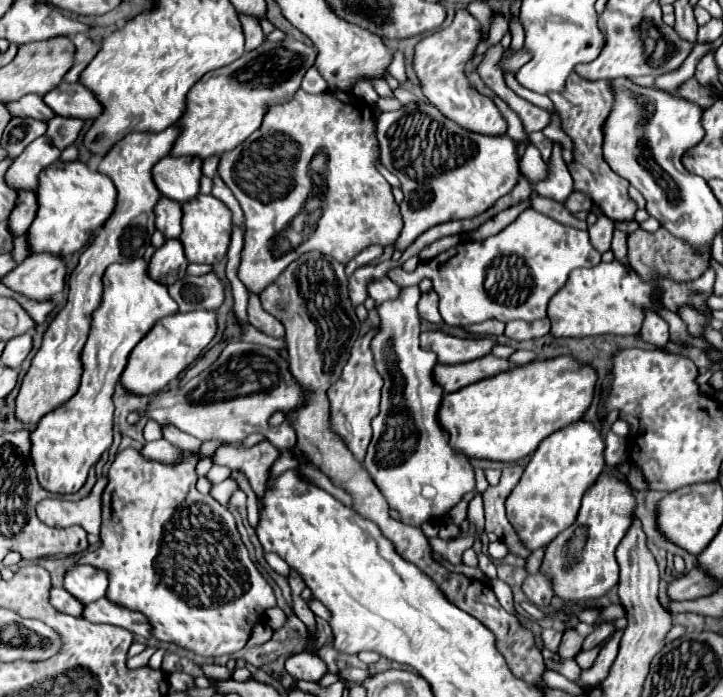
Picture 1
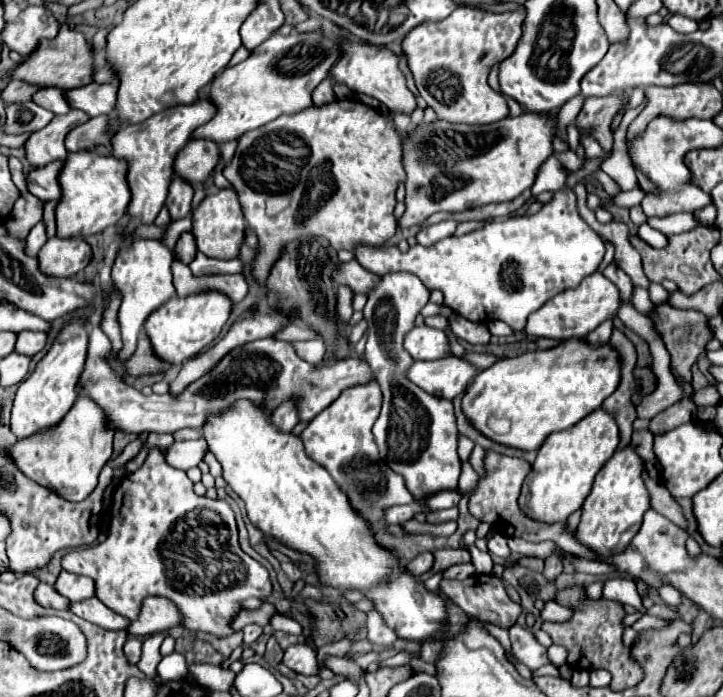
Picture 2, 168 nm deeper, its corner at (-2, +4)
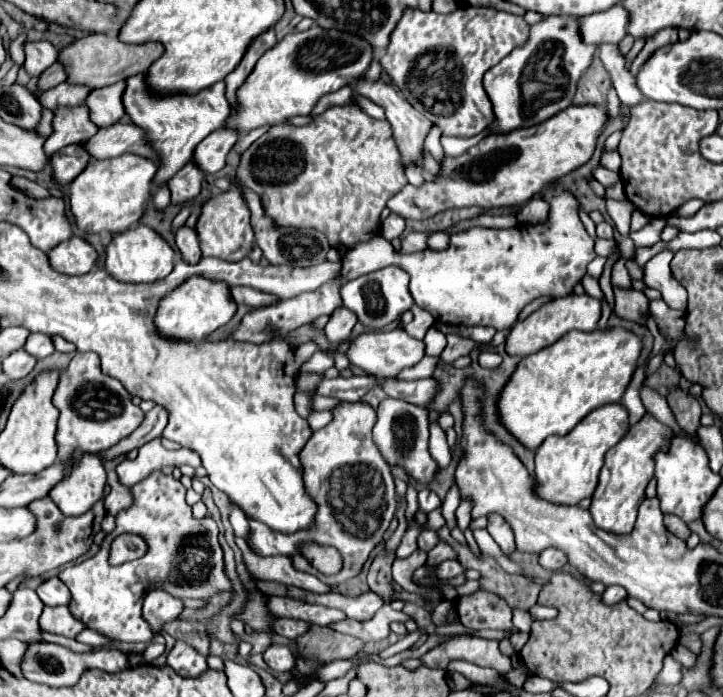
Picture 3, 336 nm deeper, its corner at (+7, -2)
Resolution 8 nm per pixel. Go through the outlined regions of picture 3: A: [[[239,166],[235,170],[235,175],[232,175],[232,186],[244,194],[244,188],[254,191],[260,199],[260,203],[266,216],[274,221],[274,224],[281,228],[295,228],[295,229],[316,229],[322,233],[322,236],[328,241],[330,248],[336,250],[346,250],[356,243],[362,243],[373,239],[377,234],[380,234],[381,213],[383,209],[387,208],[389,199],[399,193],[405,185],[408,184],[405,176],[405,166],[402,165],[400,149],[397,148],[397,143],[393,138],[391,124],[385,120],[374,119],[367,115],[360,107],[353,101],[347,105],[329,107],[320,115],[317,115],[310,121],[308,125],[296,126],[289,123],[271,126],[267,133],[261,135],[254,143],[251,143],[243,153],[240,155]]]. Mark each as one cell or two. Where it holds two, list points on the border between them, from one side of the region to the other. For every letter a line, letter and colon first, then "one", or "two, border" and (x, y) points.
A: one

